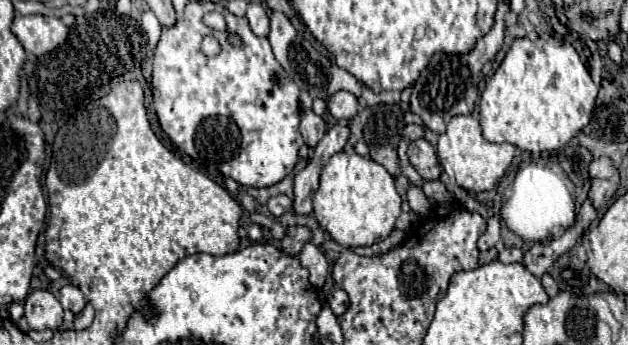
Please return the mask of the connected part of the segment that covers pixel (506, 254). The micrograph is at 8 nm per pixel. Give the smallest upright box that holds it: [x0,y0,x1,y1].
[498,247,524,263]

